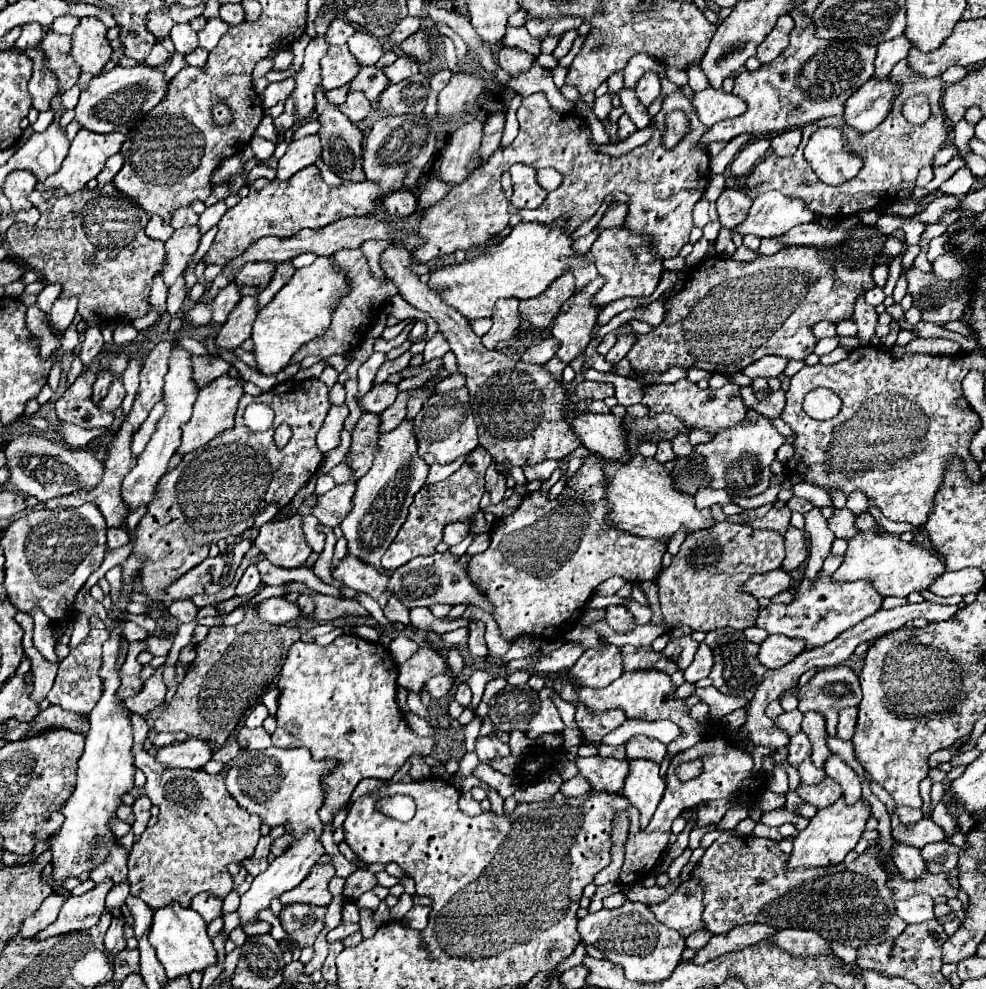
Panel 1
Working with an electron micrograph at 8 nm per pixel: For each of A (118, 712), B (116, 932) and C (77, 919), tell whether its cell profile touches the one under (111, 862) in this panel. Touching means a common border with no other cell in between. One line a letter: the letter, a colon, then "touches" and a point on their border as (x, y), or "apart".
A: touches (105, 858)
B: apart
C: touches (105, 878)

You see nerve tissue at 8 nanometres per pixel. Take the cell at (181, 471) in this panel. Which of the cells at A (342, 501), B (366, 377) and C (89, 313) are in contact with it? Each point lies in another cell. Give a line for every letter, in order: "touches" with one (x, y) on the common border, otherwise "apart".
A: apart
B: apart
C: apart

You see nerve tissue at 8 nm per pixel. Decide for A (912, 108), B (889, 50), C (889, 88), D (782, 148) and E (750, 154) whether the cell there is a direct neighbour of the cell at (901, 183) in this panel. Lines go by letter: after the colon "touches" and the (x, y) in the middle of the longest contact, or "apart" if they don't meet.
A: touches (929, 105)
B: touches (895, 65)
C: touches (885, 116)
D: touches (795, 150)
E: touches (756, 164)

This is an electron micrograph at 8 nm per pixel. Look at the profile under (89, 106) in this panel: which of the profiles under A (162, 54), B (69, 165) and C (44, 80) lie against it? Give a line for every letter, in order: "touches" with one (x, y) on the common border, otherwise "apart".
A: touches (151, 66)
B: touches (104, 133)
C: apart

